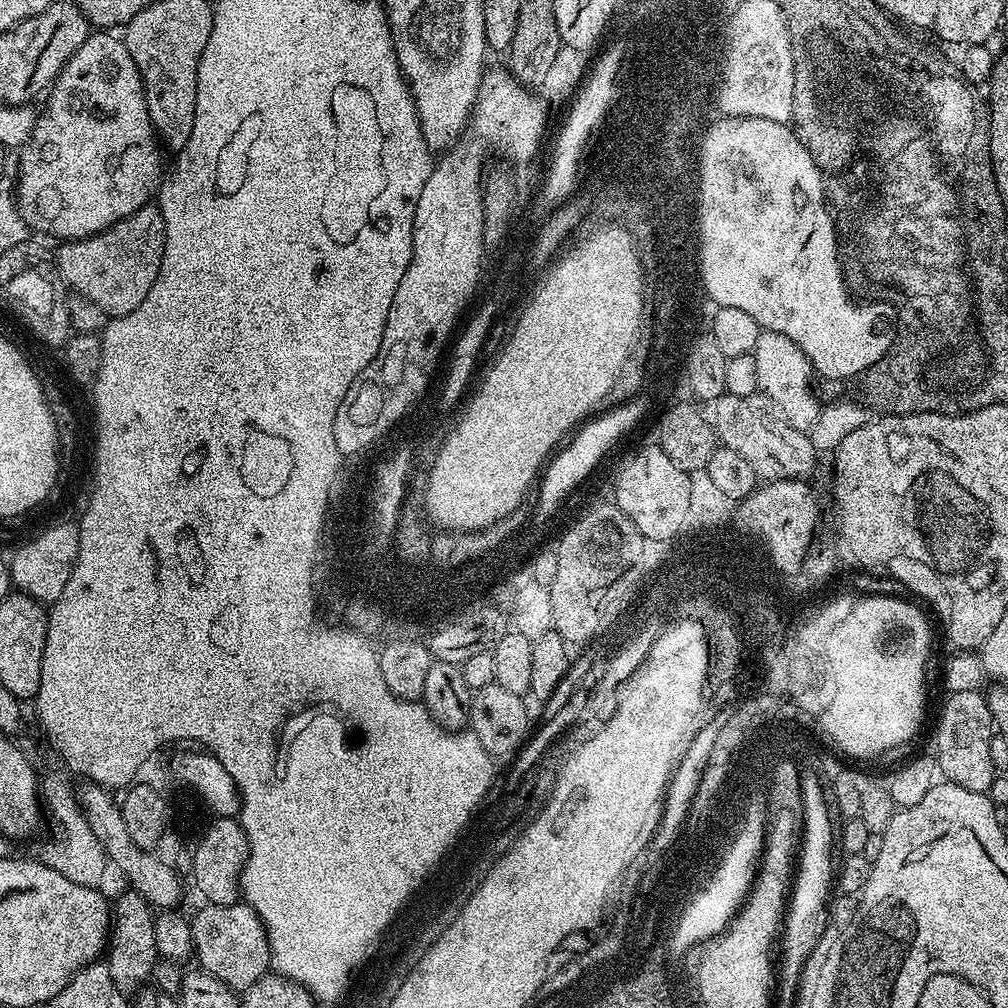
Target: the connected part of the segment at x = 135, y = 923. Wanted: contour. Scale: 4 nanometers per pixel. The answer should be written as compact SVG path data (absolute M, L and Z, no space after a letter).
M125 890L114 900L114 915L110 920L110 943L106 948L106 963L110 966L110 978L116 992L135 994L152 980L152 971L160 960L158 946L154 942L154 909L137 892Z

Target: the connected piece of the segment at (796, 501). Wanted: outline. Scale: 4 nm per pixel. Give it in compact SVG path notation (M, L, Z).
M803 479L793 480L773 480L764 484L763 492L758 492L757 496L749 494L751 500L748 500L744 507L740 508L738 515L738 523L740 528L749 528L749 531L759 533L761 537L765 537L768 548L771 549L767 559L776 568L788 574L795 574L801 569L805 556L813 547L812 535L816 532L816 523L820 520L820 504L816 501L816 496L812 493L810 485L806 484Z

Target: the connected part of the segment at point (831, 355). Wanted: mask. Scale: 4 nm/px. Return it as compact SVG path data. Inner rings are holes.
M729 116L727 118L720 118L717 124L712 124L703 133L701 143L704 145L704 153L702 154L702 174L700 175L700 189L702 190L702 262L704 263L704 274L705 278L704 291L708 300L711 301L713 305L725 308L726 306L734 306L738 310L742 310L746 314L750 314L754 318L754 322L758 322L758 326L761 330L765 332L777 332L778 334L786 334L786 338L790 338L790 342L794 342L799 348L806 353L808 359L812 362L812 371L817 377L825 376L828 380L848 380L851 376L859 377L861 374L865 373L868 368L874 366L880 358L887 354L888 349L894 344L896 340L896 329L897 325L894 321L897 319L897 309L888 304L878 304L872 310L865 310L865 312L860 312L856 310L854 313L849 313L848 309L843 307L844 305L844 288L838 287L838 273L836 272L836 259L834 249L830 247L830 234L826 227L825 222L823 223L818 217L818 209L816 207L816 192L820 183L820 176L815 175L815 169L813 167L812 154L813 149L807 148L803 144L801 137L793 131L791 127L782 122L770 122L770 118L750 118L749 116Z

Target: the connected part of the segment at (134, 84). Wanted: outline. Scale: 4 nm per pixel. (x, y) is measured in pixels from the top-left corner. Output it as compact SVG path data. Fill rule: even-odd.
M104 30L89 34L68 65L56 75L47 96L44 113L37 115L32 136L18 152L20 177L14 180L16 204L26 223L31 221L38 228L85 240L134 214L134 210L145 207L151 201L148 199L157 195L162 183L158 137L146 110L138 66L134 66L134 58L130 58L119 35Z

